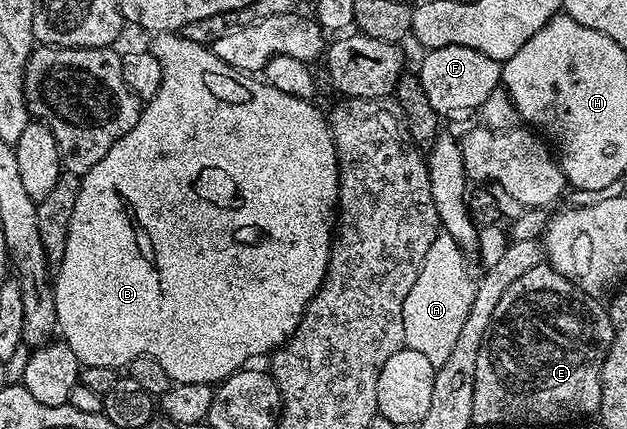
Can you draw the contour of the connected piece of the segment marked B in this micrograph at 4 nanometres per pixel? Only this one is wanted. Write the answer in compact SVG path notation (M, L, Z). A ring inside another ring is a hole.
M157 32L150 37L150 40L149 50L155 56L160 57L163 62L161 90L157 90L154 98L146 101L146 103L142 105L139 117L137 118L137 126L133 126L133 130L129 130L129 134L117 138L117 142L113 142L113 146L109 150L109 154L105 154L105 158L101 158L101 162L97 162L97 166L93 166L88 170L79 181L77 206L73 206L73 218L69 222L69 238L65 242L65 254L61 258L59 265L57 265L57 271L53 276L55 323L57 325L58 335L61 337L63 343L71 347L73 354L77 354L80 365L84 368L88 368L89 366L109 366L116 370L123 370L126 369L133 358L137 358L138 356L152 356L153 358L157 358L157 362L161 362L161 367L164 368L165 374L169 374L169 378L176 384L201 382L202 384L215 386L218 385L219 381L226 380L227 377L240 371L244 366L250 365L252 361L254 361L251 360L254 356L264 355L263 357L266 357L268 354L274 352L276 348L282 348L283 343L297 330L297 326L303 317L303 311L307 309L308 302L312 300L317 294L317 290L323 284L323 279L329 266L331 242L335 235L335 226L337 223L337 209L339 207L339 163L337 162L337 154L335 153L335 143L331 137L328 117L325 115L325 112L322 112L322 110L315 105L315 102L302 100L301 98L293 98L293 94L281 94L281 90L269 86L266 80L256 78L254 75L245 72L238 72L236 68L231 68L225 62L221 62L217 58L217 54L211 52L210 47L186 40L179 32Z

